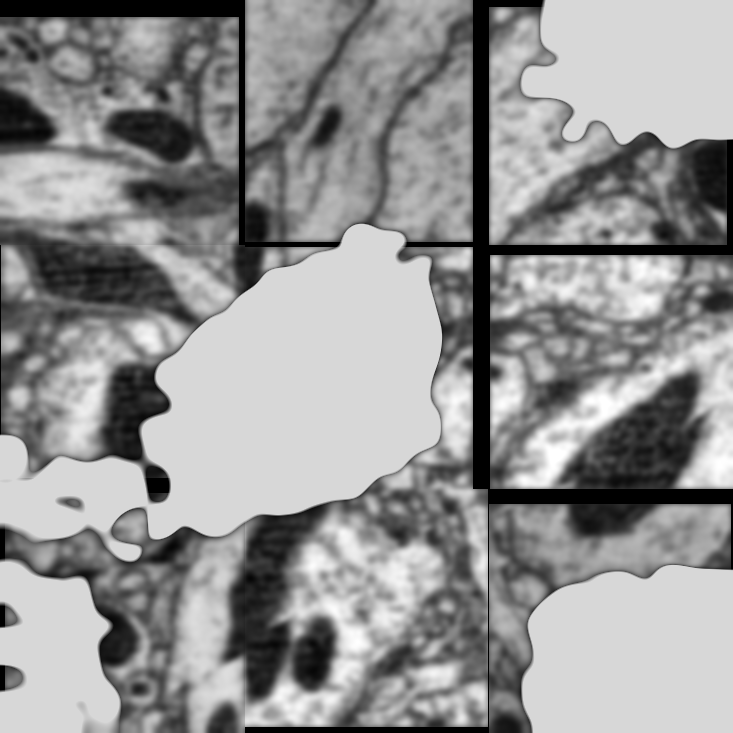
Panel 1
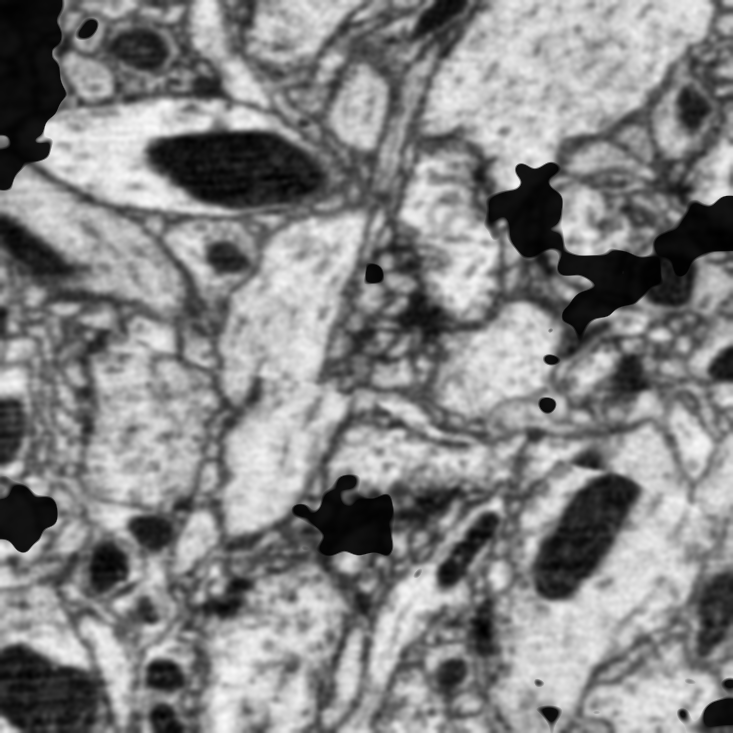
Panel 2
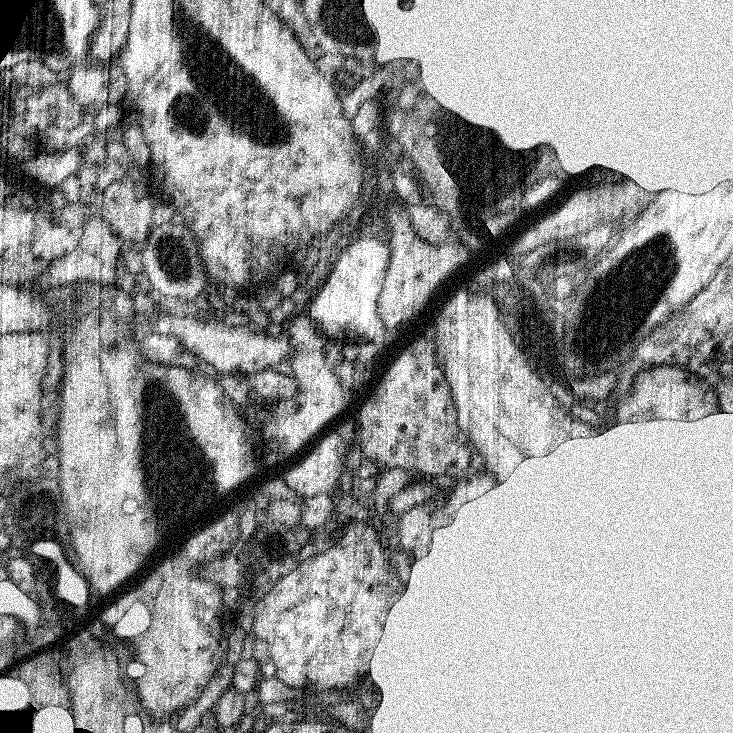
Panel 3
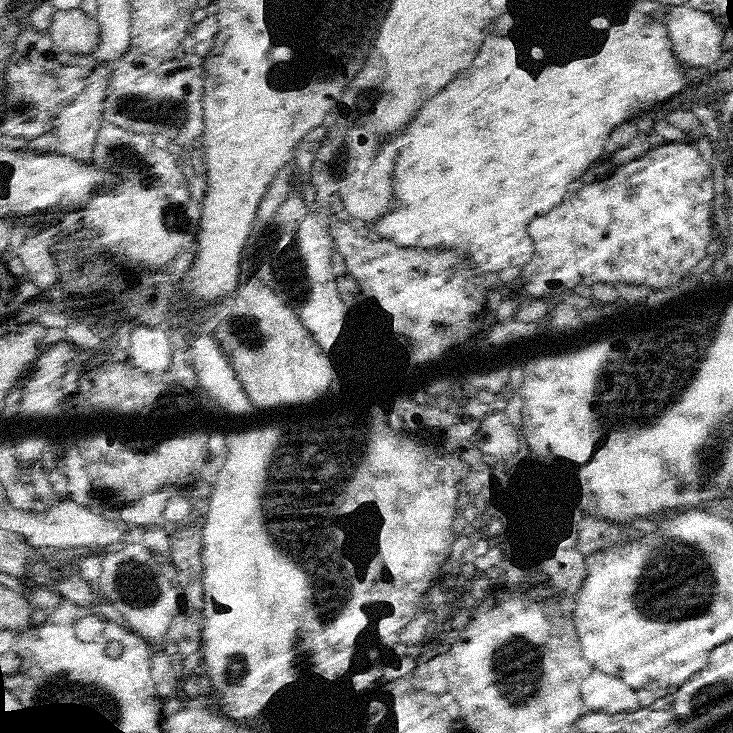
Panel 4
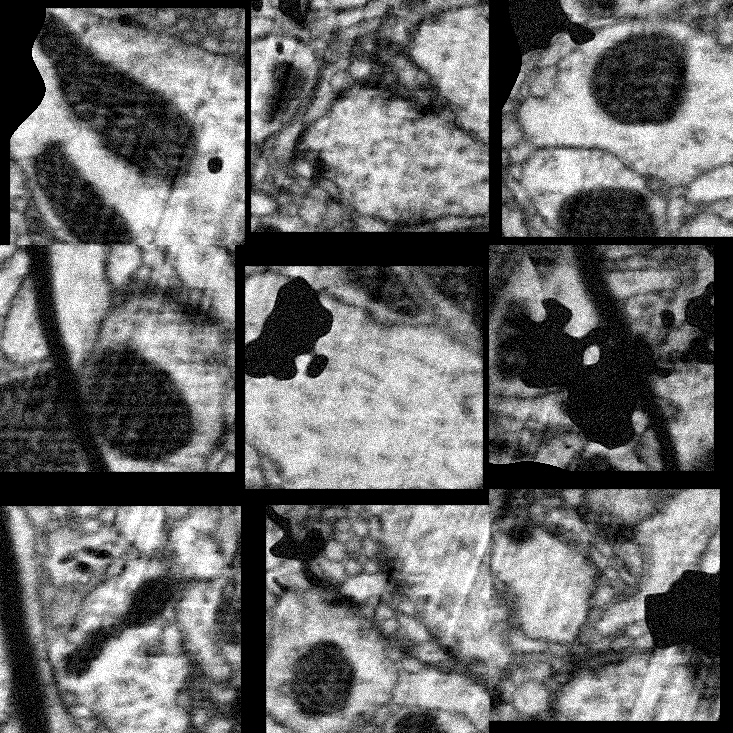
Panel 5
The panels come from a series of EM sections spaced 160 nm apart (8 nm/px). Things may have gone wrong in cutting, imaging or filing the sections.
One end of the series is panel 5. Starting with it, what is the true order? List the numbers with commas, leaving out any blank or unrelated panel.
5, 4, 1, 3, 2

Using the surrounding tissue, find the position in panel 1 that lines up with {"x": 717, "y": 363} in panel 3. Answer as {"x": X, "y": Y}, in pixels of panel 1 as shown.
{"x": 182, "y": 87}

